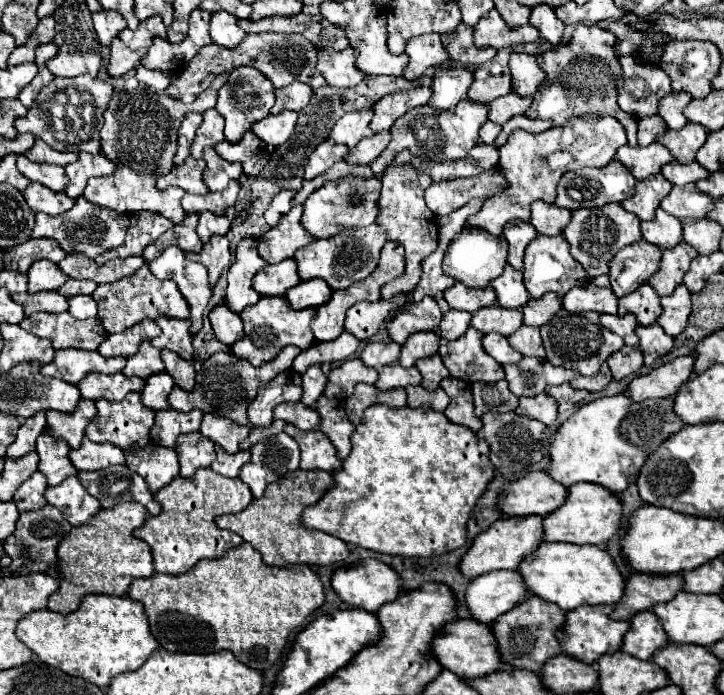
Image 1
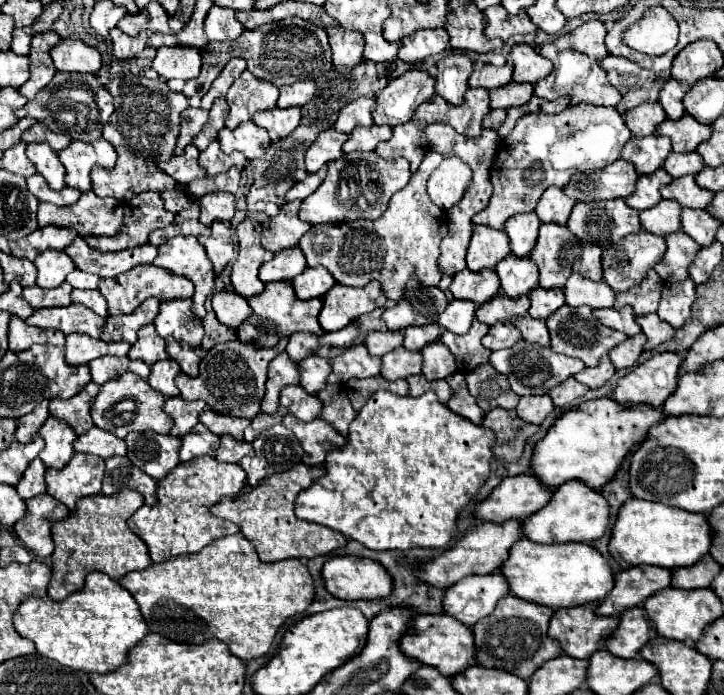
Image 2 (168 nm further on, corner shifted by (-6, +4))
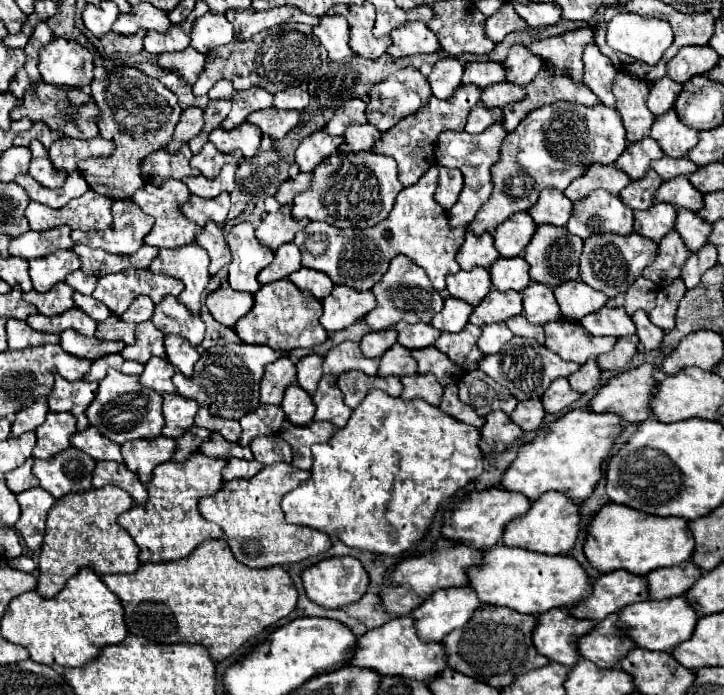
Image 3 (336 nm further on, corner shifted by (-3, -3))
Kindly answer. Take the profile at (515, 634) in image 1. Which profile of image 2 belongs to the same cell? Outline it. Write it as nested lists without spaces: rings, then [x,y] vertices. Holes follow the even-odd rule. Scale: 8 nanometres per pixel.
[[[505,595],[497,603],[495,611],[489,617],[479,619],[471,629],[475,639],[477,665],[489,669],[503,669],[507,673],[515,673],[521,679],[529,679],[535,669],[539,669],[545,661],[561,655],[559,643],[547,635],[551,615],[553,611],[549,607]]]

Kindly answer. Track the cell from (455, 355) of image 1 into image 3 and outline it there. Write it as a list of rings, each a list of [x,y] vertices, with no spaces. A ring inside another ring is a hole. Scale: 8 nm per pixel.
[[[466,324],[462,332],[458,334],[450,334],[444,332],[434,346],[438,346],[444,354],[448,354],[448,358],[458,364],[462,370],[470,372],[478,368],[478,362],[484,358],[484,354],[478,350],[476,342],[480,338],[482,330],[474,324]]]

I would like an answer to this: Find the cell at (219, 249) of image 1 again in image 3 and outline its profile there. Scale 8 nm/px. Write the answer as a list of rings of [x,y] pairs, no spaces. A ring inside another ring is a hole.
[[[208,222],[204,226],[204,230],[196,236],[196,242],[208,252],[210,256],[210,274],[216,274],[224,264],[228,264],[232,260],[230,256],[230,248],[224,240],[222,228],[214,222]]]

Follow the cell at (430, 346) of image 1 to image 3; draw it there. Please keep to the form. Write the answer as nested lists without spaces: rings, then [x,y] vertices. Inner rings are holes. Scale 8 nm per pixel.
[[[400,322],[400,324],[396,324],[396,330],[398,330],[398,342],[410,350],[432,346],[436,342],[436,338],[440,336],[440,332],[434,326],[424,324],[424,322],[420,322],[420,324]]]

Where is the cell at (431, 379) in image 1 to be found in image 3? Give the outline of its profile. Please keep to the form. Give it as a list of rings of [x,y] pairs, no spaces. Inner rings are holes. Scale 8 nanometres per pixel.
[[[436,346],[412,350],[412,356],[418,362],[418,372],[420,374],[434,374],[442,386],[450,382],[458,382],[462,370],[448,360],[444,352],[440,352]]]

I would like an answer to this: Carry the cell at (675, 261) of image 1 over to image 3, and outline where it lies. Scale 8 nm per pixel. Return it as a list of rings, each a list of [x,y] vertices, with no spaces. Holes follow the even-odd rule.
[[[678,232],[666,234],[658,244],[656,260],[652,262],[652,266],[648,266],[648,270],[642,272],[642,276],[656,282],[660,288],[670,286],[676,278],[680,278],[680,272],[684,262],[688,260],[688,254],[692,252],[686,248]]]

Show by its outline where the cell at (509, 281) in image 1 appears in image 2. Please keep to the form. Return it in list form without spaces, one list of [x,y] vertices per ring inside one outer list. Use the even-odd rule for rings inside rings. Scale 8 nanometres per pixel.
[[[507,255],[501,259],[495,267],[499,279],[501,279],[501,289],[509,297],[519,297],[529,293],[537,285],[537,265],[529,257],[515,257]]]

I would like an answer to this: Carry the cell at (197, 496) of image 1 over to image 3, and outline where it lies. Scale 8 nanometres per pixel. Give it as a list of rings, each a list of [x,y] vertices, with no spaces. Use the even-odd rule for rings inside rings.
[[[194,452],[186,462],[164,462],[156,466],[154,478],[148,484],[148,502],[144,506],[134,506],[118,518],[118,524],[134,538],[140,548],[142,564],[158,564],[168,560],[180,560],[192,550],[214,538],[224,538],[224,532],[214,522],[202,518],[198,502],[204,496],[212,496],[222,490],[222,470],[226,462],[206,458],[202,452]]]

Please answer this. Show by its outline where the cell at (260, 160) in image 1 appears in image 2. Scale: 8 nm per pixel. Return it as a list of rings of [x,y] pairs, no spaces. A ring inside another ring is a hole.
[[[247,121],[247,123],[241,123],[233,131],[223,127],[219,131],[219,143],[225,153],[241,151],[247,159],[257,159],[265,153],[271,139],[269,139],[267,131],[257,127],[253,121]]]

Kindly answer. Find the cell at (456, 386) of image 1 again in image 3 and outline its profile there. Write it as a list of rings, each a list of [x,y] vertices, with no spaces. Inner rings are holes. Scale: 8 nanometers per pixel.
[[[456,384],[444,388],[444,396],[442,396],[442,402],[440,402],[440,410],[446,412],[452,418],[464,422],[464,424],[474,426],[474,428],[482,428],[484,426],[484,418],[478,416],[468,404],[460,402],[460,398],[458,398],[458,386]]]

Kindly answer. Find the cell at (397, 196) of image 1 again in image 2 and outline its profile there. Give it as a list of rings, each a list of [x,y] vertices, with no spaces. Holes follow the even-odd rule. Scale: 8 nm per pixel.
[[[429,151],[415,175],[411,175],[407,187],[391,197],[387,211],[375,219],[357,219],[349,223],[319,223],[313,225],[301,239],[299,249],[307,257],[309,267],[323,265],[335,277],[337,283],[349,287],[365,287],[369,281],[379,281],[395,303],[405,289],[411,275],[417,275],[423,283],[437,287],[443,273],[439,269],[439,243],[447,235],[447,215],[427,195],[427,179],[439,167],[441,155]],[[397,265],[397,281],[395,281]]]

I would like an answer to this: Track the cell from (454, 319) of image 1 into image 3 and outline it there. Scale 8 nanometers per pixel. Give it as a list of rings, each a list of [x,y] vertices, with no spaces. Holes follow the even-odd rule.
[[[448,298],[444,302],[442,312],[432,318],[432,326],[440,332],[460,332],[468,322],[470,312],[472,312],[470,304],[458,298]]]

